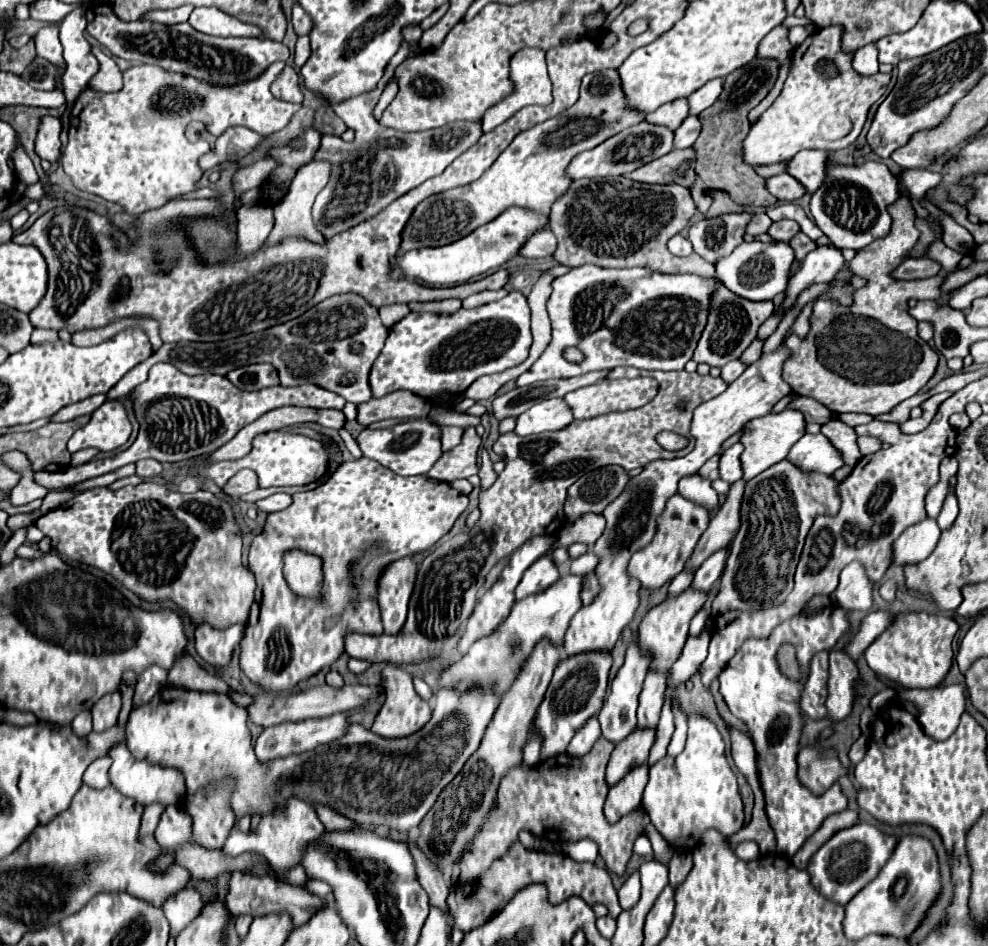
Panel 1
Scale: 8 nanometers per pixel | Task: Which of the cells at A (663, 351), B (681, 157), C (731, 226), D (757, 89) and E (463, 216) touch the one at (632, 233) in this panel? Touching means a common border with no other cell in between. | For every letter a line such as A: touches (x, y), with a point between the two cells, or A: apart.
A: touches (644, 267)
B: touches (655, 184)
C: touches (703, 258)
D: touches (692, 198)
E: touches (558, 198)

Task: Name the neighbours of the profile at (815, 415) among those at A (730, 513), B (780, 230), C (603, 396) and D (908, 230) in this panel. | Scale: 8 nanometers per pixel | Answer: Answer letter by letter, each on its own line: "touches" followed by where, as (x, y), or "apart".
A: apart
B: apart
C: apart
D: touches (816, 400)

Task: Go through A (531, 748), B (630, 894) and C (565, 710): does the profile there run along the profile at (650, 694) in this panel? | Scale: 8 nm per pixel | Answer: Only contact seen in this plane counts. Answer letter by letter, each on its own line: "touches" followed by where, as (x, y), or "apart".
A: apart
B: apart
C: apart

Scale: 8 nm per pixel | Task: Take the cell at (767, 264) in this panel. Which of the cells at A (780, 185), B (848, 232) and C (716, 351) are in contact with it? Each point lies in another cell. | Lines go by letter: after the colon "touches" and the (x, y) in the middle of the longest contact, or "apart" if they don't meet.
A: apart
B: apart
C: touches (739, 295)

